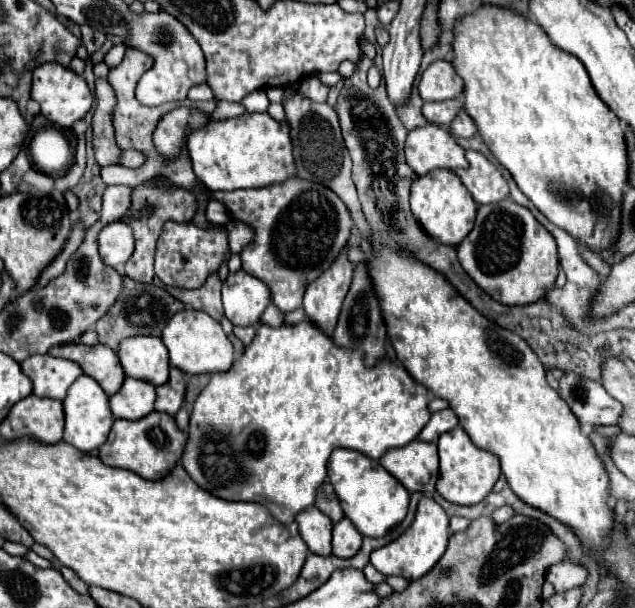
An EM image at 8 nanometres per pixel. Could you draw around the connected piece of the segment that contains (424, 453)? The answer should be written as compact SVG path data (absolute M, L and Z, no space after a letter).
M410 441L404 447L388 449L380 457L380 465L396 477L410 493L434 493L438 479L436 443Z

